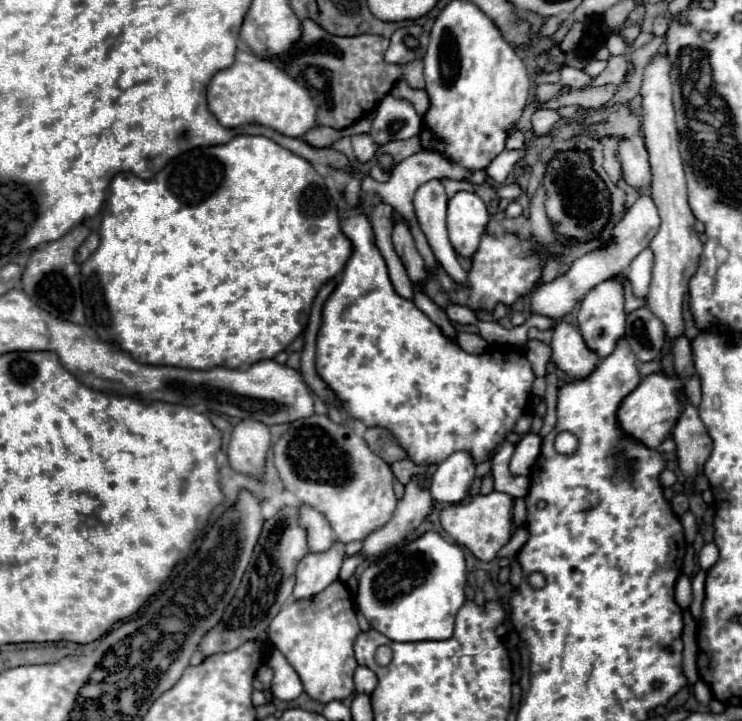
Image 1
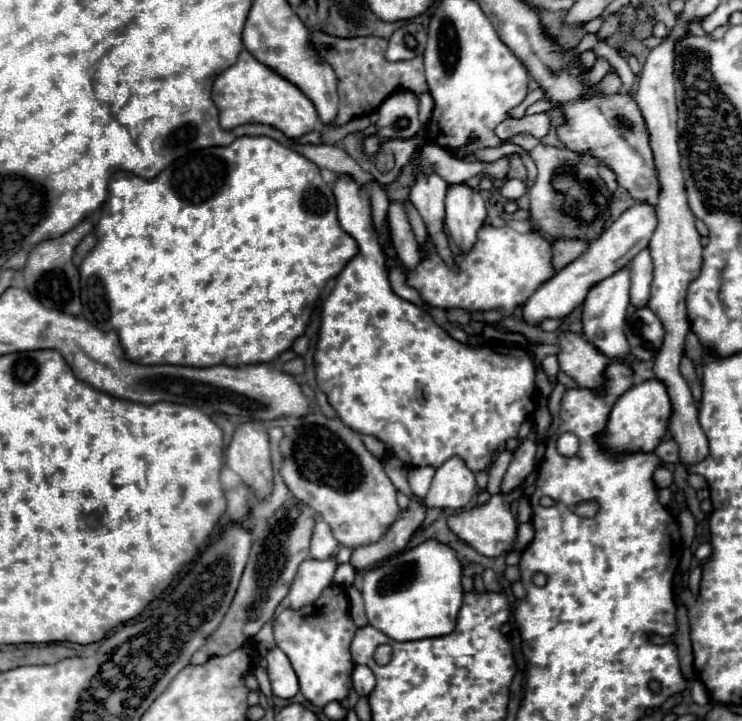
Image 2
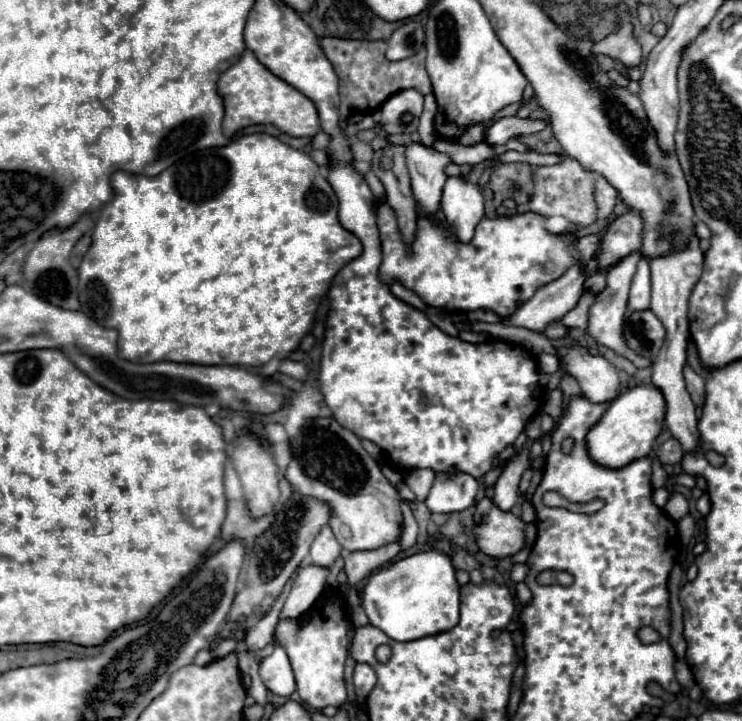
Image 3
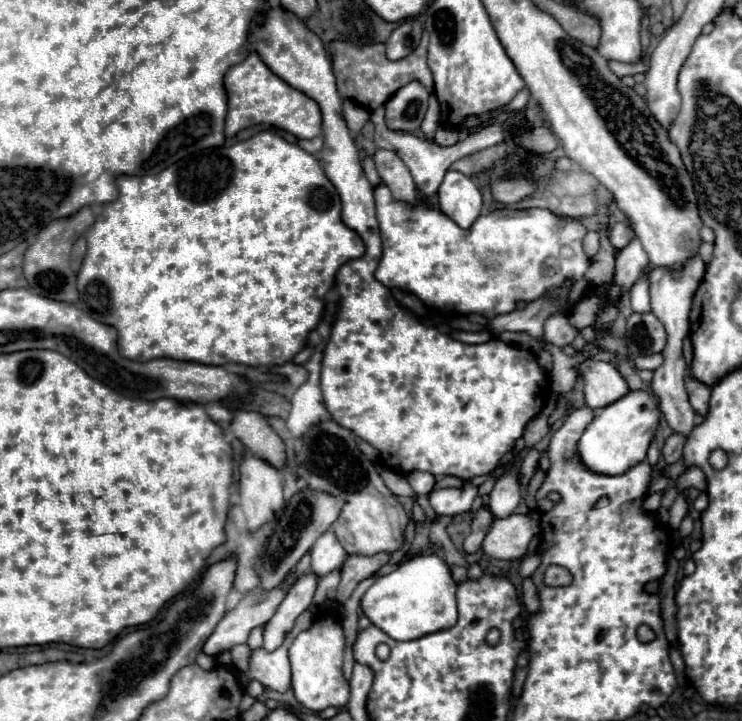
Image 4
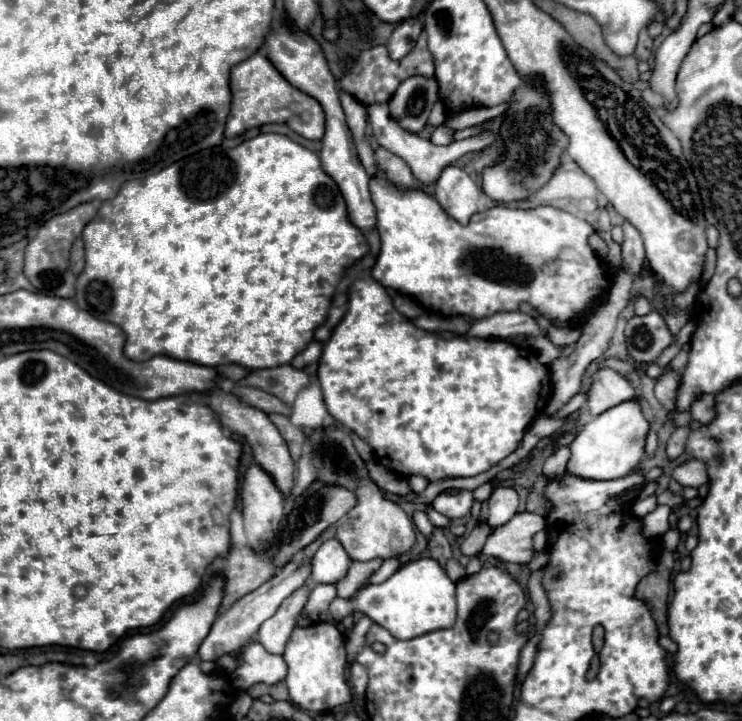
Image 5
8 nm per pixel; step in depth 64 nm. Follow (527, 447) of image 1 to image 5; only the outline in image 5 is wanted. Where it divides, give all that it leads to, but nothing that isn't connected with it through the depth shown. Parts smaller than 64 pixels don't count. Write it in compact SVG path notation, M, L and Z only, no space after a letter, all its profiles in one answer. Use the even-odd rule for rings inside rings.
M496 486L490 500L490 514L488 514L488 524L490 528L496 528L500 524L506 524L514 512L516 512L516 506L518 506L518 494L512 486Z

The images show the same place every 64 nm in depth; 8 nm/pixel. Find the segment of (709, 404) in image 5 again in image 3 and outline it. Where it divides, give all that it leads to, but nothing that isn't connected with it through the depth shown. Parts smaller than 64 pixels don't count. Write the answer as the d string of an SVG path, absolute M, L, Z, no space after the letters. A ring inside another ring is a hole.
M690 364L684 366L684 380L686 380L686 388L694 400L696 406L702 406L704 404L704 378L698 376Z

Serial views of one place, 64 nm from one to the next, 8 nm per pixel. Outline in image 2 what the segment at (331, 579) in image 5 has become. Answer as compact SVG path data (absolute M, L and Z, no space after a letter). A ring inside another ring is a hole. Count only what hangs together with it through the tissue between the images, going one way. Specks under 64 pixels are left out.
M316 520L316 528L310 540L310 556L322 560L336 554L336 548L338 548L338 542L332 536L332 530L328 528L328 524L324 524L324 520Z

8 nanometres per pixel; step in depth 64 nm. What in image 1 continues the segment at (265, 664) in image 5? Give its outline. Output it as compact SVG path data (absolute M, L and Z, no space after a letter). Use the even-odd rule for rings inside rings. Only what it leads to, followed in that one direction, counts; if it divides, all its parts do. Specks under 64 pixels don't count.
M272 650L268 654L268 666L272 666L274 670L274 678L272 678L272 694L278 700L296 700L304 688L302 688L302 680L296 674L296 670L292 666L288 666L286 658L278 652Z

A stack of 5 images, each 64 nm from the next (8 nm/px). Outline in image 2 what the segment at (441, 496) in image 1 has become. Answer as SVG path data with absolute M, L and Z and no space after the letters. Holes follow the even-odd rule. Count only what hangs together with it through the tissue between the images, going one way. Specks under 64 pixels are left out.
M452 456L440 468L436 468L432 486L424 498L428 508L464 508L476 488L474 472L460 456Z

